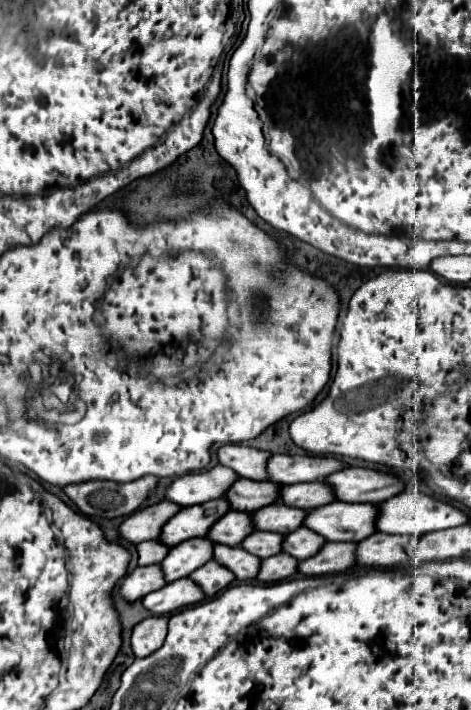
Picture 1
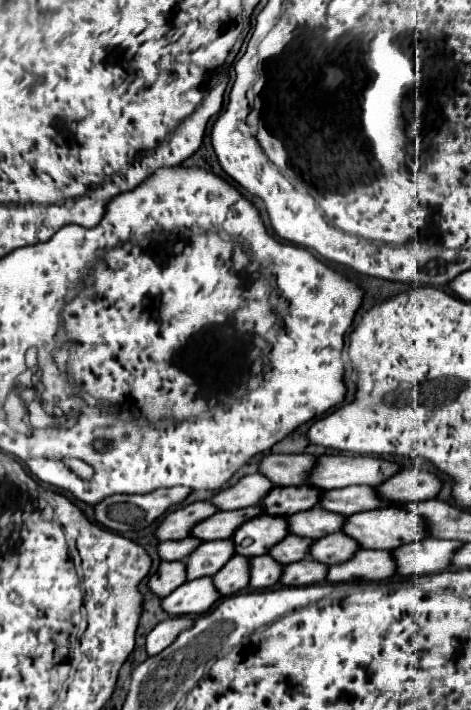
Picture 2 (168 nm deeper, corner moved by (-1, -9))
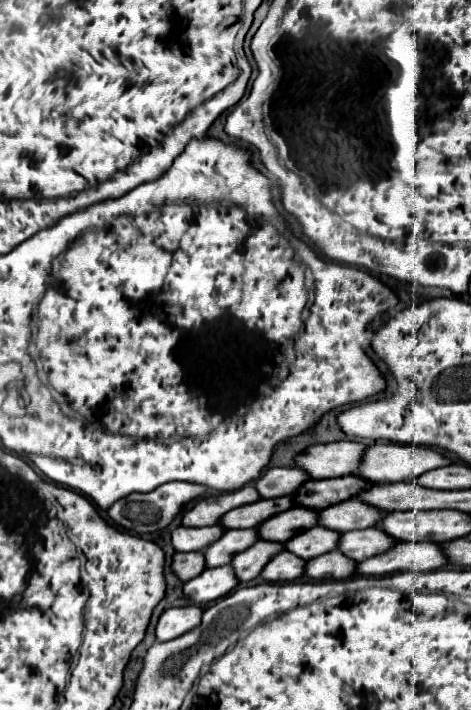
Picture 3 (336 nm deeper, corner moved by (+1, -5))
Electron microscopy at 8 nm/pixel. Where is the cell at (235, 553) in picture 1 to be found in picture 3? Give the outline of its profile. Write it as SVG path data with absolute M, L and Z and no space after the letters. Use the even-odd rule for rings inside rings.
M278 552L276 556L270 558L270 562L264 566L260 576L266 582L292 582L302 576L304 572L304 560L298 556L292 556L290 552Z

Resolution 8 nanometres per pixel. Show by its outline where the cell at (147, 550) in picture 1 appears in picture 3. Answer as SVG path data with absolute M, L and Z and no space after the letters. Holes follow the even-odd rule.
M218 524L206 526L206 528L178 526L172 532L172 546L176 552L202 552L208 544L212 544L222 534L224 534L224 530Z

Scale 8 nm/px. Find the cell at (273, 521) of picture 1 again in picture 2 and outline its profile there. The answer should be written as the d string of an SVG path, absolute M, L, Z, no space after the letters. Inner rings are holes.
M316 506L312 510L288 516L288 526L290 526L290 532L296 536L318 540L330 532L340 532L342 520L346 520L346 516L338 516L336 512L326 512L324 508Z

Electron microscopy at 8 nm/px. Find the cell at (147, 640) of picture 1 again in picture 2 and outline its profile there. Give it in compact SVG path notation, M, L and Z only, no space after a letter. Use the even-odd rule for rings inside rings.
M176 616L176 618L168 618L168 620L160 622L160 624L148 634L148 638L146 638L146 650L148 650L148 654L150 654L150 656L160 654L164 648L168 648L168 646L176 640L176 636L178 636L182 630L190 628L190 624L194 624L194 620L188 618L188 616Z

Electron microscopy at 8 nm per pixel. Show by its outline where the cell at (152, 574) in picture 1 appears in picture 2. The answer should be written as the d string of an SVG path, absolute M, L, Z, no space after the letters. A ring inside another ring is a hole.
M162 562L158 572L150 578L150 590L160 598L174 592L182 582L186 582L186 562Z

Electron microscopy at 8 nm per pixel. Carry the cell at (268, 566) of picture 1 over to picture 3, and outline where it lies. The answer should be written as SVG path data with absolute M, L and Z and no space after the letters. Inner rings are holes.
M332 550L328 554L308 560L304 566L304 576L314 578L314 580L344 580L354 574L352 564L356 564L356 562L344 560L344 556L340 556L340 552Z

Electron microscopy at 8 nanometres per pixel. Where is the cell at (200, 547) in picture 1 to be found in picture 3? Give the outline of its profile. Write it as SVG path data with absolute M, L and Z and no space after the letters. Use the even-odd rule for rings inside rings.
M250 528L250 530L226 530L222 534L222 538L212 542L204 550L206 568L216 568L216 566L230 564L232 556L246 550L252 542L256 542L256 528Z

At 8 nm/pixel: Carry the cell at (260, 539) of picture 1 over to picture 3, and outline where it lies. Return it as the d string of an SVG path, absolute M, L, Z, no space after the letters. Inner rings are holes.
M314 526L306 532L300 532L298 536L284 542L284 548L292 554L296 554L302 560L316 558L320 554L326 554L336 548L336 540L340 538L338 532L328 532L328 528Z

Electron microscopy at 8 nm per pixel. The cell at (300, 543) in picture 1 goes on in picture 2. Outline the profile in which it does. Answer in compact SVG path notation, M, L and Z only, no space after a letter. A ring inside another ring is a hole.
M336 532L320 540L314 540L314 544L310 546L310 556L330 566L330 564L342 564L350 560L350 556L354 556L356 550L360 548L358 544L354 544L354 540L350 540L348 536L342 536L342 532Z

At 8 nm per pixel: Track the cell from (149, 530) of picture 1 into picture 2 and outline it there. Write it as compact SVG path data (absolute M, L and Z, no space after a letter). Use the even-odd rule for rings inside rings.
M194 502L188 504L186 508L178 508L170 512L164 522L158 526L156 536L158 540L182 540L190 536L190 528L194 528L196 522L202 522L204 518L216 514L218 508L210 502Z

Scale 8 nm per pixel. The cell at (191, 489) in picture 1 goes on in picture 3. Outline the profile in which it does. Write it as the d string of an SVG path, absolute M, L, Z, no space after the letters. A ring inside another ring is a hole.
M270 468L254 482L254 488L260 498L280 498L296 492L296 484L304 484L306 478L298 468Z

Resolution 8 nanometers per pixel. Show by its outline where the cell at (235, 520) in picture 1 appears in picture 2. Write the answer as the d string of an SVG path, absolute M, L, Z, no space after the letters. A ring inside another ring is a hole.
M258 516L248 520L246 524L242 524L232 540L236 544L236 554L242 556L260 556L260 554L268 554L270 548L278 542L284 540L288 536L286 532L286 518L284 516Z

